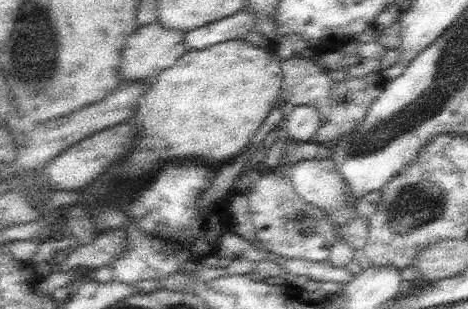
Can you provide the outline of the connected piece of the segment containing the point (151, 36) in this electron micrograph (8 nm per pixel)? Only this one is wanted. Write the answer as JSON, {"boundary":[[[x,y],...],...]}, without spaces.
{"boundary":[[[153,21],[139,27],[129,38],[126,48],[120,54],[117,76],[121,81],[153,82],[159,72],[173,66],[188,50],[184,43],[187,31],[167,29],[159,21]]]}

